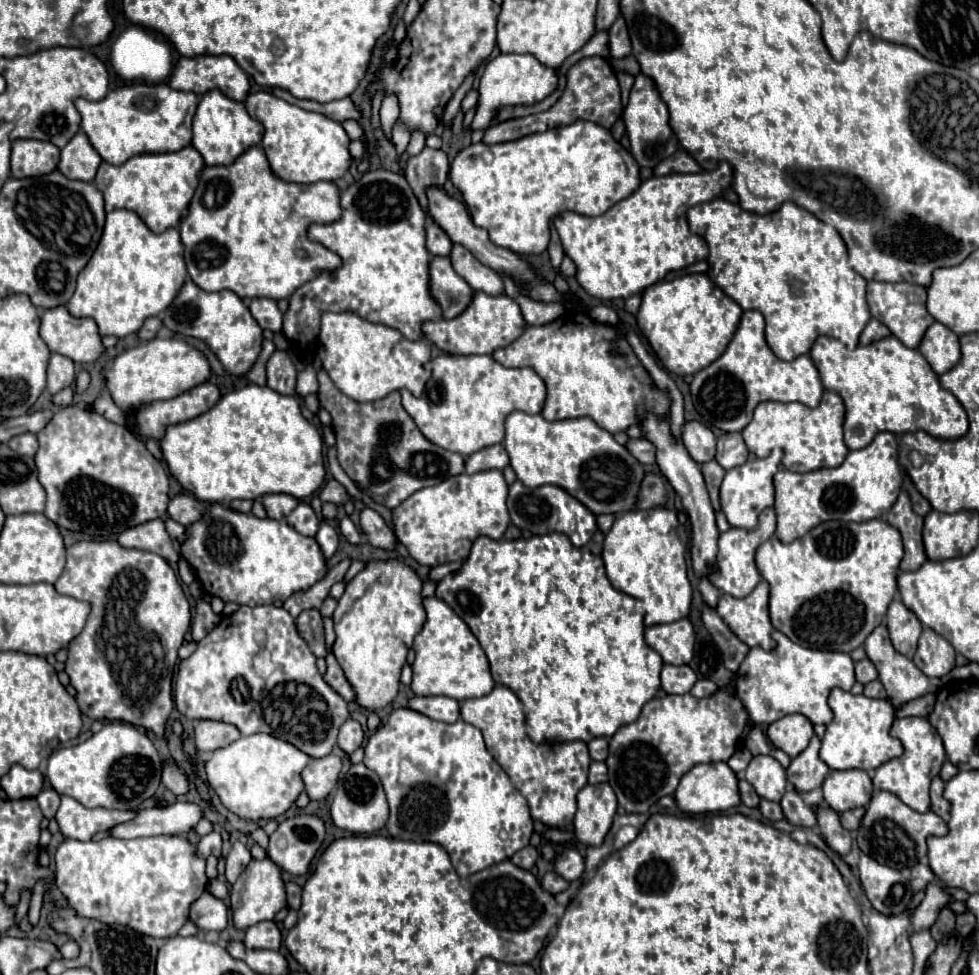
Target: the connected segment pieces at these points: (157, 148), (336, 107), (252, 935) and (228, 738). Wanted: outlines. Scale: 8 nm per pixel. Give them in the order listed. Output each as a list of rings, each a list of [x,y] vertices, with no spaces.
[[[166,83],[124,85],[120,89],[110,91],[100,101],[86,101],[86,99],[76,101],[76,109],[82,115],[82,131],[90,137],[90,143],[100,153],[100,157],[112,165],[122,165],[130,157],[142,153],[168,153],[188,147],[192,141],[192,117],[196,113],[196,107],[198,107],[198,95],[180,93]]]
[[[274,89],[274,95],[292,103],[292,105],[298,105],[306,111],[316,111],[316,113],[322,113],[334,121],[346,121],[346,119],[360,119],[360,111],[356,107],[356,103],[350,99],[350,97],[344,97],[344,99],[338,99],[338,101],[330,101],[330,103],[316,103],[316,101],[306,101],[306,99],[296,99],[294,95],[290,95],[288,91],[284,89]]]
[[[260,921],[246,929],[244,943],[250,949],[272,949],[278,951],[282,943],[282,933],[274,921]]]
[[[198,721],[194,731],[196,731],[194,733],[196,747],[206,753],[226,747],[240,737],[240,731],[234,725],[222,721]]]

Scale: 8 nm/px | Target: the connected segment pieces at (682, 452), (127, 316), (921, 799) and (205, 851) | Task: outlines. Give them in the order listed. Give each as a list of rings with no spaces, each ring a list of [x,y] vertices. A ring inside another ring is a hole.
[[[646,413],[644,421],[642,421],[642,429],[646,433],[646,439],[652,441],[656,445],[656,463],[660,467],[660,471],[666,475],[666,479],[670,481],[670,485],[674,487],[674,491],[682,497],[682,503],[688,511],[690,523],[692,523],[692,567],[694,567],[694,575],[700,577],[708,577],[712,571],[716,571],[716,553],[718,553],[718,527],[714,521],[714,509],[710,505],[710,497],[706,491],[706,483],[700,471],[700,465],[696,461],[692,461],[692,457],[688,455],[688,451],[684,449],[684,445],[680,441],[674,441],[670,435],[670,423],[668,421],[660,421],[654,413]]]
[[[114,209],[106,215],[96,253],[78,277],[78,287],[68,303],[68,311],[74,317],[94,319],[100,327],[100,335],[126,337],[136,333],[148,317],[168,309],[184,285],[186,275],[184,245],[178,229],[156,235],[134,211]]]
[[[904,717],[904,719],[896,719],[890,731],[892,737],[898,737],[904,745],[904,753],[884,765],[880,765],[874,773],[874,789],[876,791],[890,791],[894,793],[900,801],[904,801],[910,809],[918,811],[918,813],[926,813],[930,809],[930,781],[932,781],[932,773],[936,775],[944,761],[946,761],[946,753],[942,747],[942,739],[938,735],[936,729],[932,729],[932,725],[928,723],[928,719],[922,717]]]
[[[216,831],[208,833],[208,835],[202,837],[200,843],[198,843],[198,853],[200,853],[200,857],[204,857],[204,859],[206,859],[208,855],[220,857],[220,851],[222,851],[222,837],[220,837],[220,833],[216,833]]]

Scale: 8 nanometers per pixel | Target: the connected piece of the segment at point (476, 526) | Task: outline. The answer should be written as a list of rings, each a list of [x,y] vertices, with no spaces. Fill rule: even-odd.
[[[492,469],[474,475],[460,473],[448,477],[448,481],[442,481],[440,485],[416,491],[408,501],[396,507],[392,511],[394,533],[420,565],[436,567],[450,561],[464,561],[480,535],[490,539],[500,539],[504,535],[510,523],[506,497],[508,485],[502,471]]]

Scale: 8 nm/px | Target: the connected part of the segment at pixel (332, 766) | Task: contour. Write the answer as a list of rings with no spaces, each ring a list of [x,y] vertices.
[[[334,753],[322,759],[310,759],[306,769],[302,771],[302,779],[306,783],[310,799],[324,799],[336,787],[340,771],[342,771],[342,759]]]

